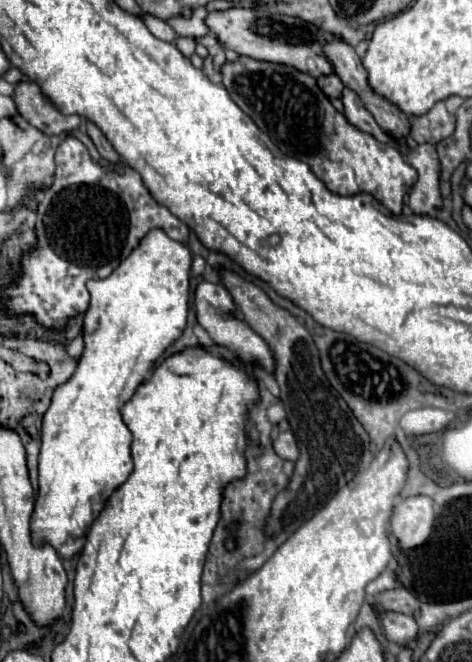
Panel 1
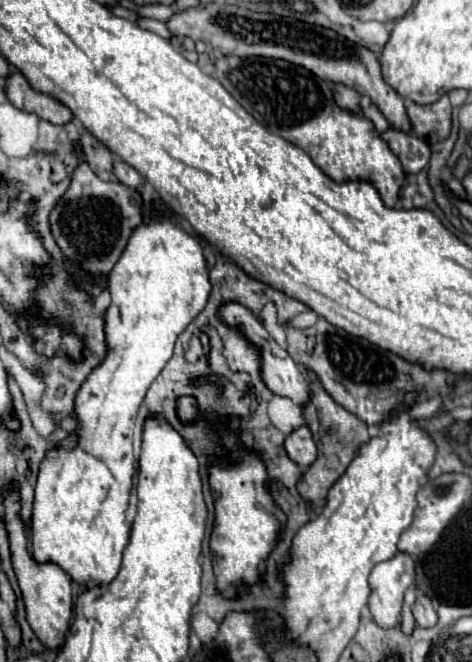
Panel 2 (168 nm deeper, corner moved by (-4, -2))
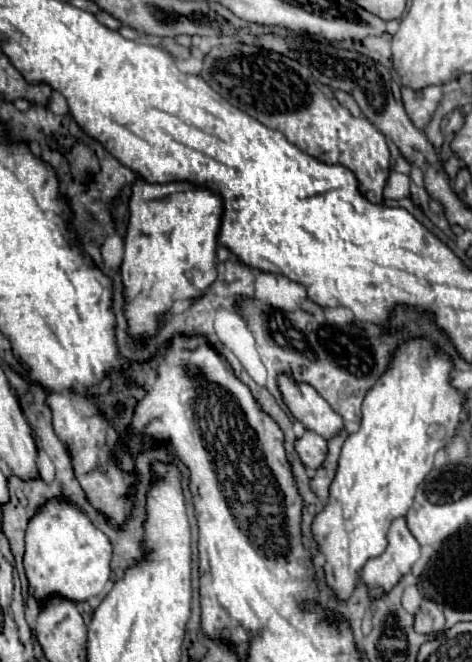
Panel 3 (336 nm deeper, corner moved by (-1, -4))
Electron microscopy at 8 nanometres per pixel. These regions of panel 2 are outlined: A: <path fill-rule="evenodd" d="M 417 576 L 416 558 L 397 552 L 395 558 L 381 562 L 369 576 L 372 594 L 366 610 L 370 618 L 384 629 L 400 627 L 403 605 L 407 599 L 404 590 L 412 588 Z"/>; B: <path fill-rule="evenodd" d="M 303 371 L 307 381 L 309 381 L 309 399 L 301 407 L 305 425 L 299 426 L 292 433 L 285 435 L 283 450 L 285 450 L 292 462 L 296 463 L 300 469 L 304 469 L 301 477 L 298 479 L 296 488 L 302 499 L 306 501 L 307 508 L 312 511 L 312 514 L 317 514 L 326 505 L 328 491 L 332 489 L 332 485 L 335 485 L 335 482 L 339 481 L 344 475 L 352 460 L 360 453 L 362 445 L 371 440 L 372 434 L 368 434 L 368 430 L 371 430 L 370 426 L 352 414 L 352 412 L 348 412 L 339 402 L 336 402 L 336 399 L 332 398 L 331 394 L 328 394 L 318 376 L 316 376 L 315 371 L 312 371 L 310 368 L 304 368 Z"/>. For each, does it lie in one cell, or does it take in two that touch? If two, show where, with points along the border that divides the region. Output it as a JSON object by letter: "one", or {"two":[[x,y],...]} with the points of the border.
{"A":"one","B":{"two":[[304,425],[311,435],[316,449],[316,456],[308,466],[303,468]]}}

